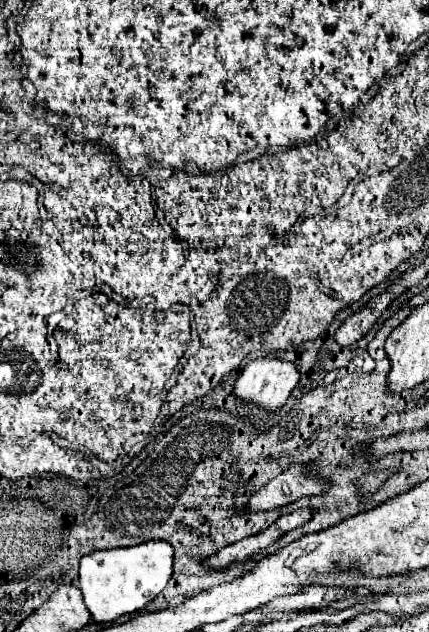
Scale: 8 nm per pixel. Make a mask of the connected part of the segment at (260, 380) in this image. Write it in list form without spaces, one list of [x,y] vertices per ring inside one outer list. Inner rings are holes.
[[[253,359],[247,363],[239,379],[235,381],[235,399],[253,403],[259,409],[277,413],[299,381],[295,363],[279,359]]]

